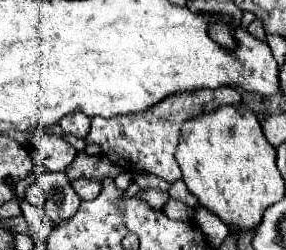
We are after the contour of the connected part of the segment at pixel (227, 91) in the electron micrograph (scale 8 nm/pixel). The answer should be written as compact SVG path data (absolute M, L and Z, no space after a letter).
M234 88L196 90L194 94L176 94L172 98L164 98L162 102L154 104L150 110L140 114L114 116L110 120L94 118L86 142L98 144L102 148L102 154L110 162L122 166L124 170L150 172L164 178L166 182L174 182L180 178L180 168L176 164L174 150L178 146L178 134L182 130L182 124L198 114L212 112L222 104L238 104L238 102L240 102L240 94Z

